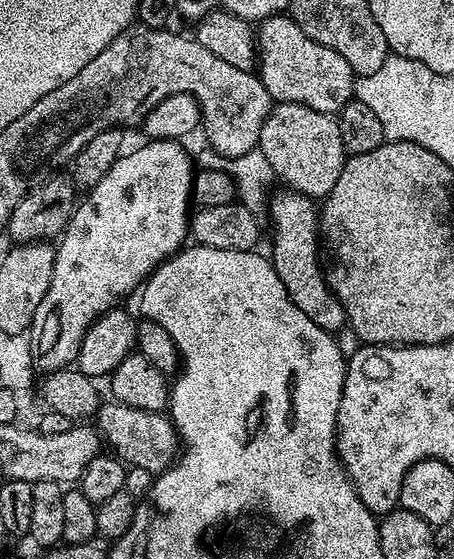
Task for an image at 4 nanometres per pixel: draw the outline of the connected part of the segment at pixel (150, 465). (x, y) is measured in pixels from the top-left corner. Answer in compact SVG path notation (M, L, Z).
M108 399L94 414L94 425L101 438L113 454L124 462L125 466L142 467L154 475L164 473L176 460L182 446L176 426L164 413L138 411L126 407L121 401Z

